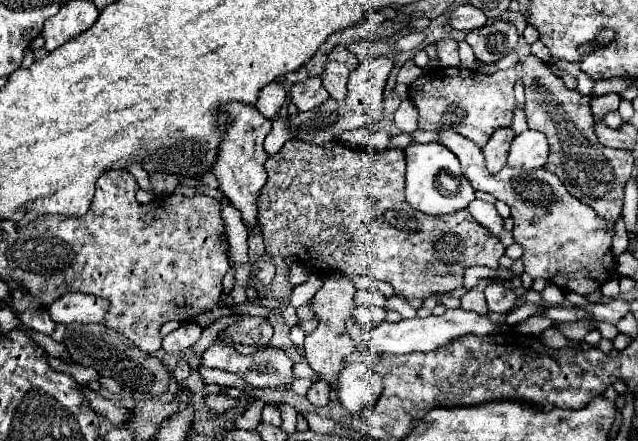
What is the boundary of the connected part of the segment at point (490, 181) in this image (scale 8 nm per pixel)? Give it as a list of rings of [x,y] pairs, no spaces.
[[[452,130],[438,132],[440,142],[454,150],[462,164],[462,174],[470,180],[474,190],[490,192],[496,200],[502,200],[510,206],[514,220],[514,242],[524,248],[524,272],[534,278],[544,278],[552,284],[558,284],[564,292],[588,294],[598,290],[616,268],[616,258],[612,254],[612,236],[610,230],[604,230],[604,220],[586,204],[570,196],[564,184],[552,172],[540,170],[516,170],[504,166],[498,174],[490,174],[484,166],[482,150],[462,138]]]

